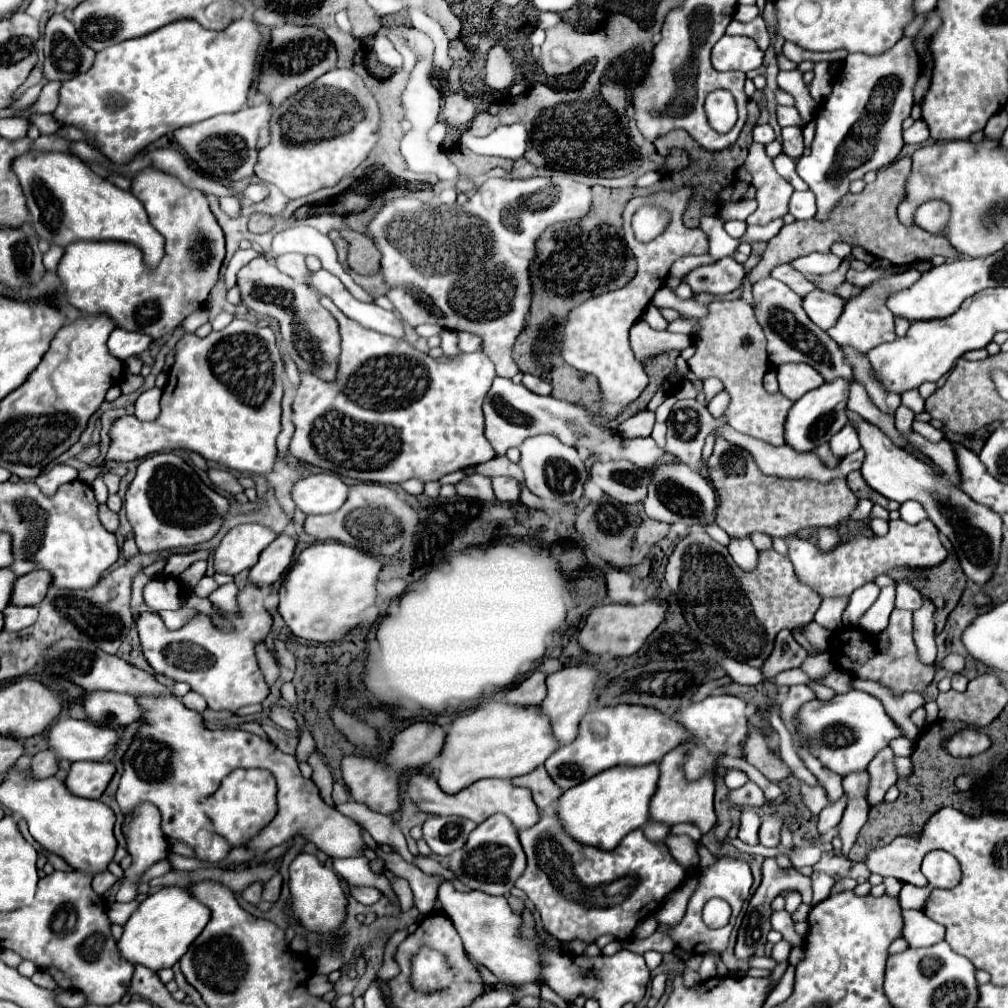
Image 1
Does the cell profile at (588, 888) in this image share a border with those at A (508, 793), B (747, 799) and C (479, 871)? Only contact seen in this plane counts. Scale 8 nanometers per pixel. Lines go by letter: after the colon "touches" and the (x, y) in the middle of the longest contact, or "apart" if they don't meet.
A: touches (533, 824)
B: apart
C: touches (525, 857)

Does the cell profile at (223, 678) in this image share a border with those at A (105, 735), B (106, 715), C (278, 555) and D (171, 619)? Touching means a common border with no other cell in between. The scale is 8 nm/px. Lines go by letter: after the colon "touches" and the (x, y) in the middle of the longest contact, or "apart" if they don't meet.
A: apart
B: apart
C: touches (259, 584)
D: touches (177, 628)

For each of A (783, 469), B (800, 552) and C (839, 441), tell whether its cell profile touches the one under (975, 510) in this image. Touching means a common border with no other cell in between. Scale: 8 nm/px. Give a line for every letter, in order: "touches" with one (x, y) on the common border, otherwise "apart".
A: touches (864, 457)
B: touches (934, 524)
C: touches (857, 432)

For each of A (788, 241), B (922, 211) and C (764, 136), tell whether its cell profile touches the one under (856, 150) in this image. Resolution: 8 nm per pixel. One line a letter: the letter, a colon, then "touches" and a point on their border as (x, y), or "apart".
A: touches (832, 209)
B: apart
C: apart

